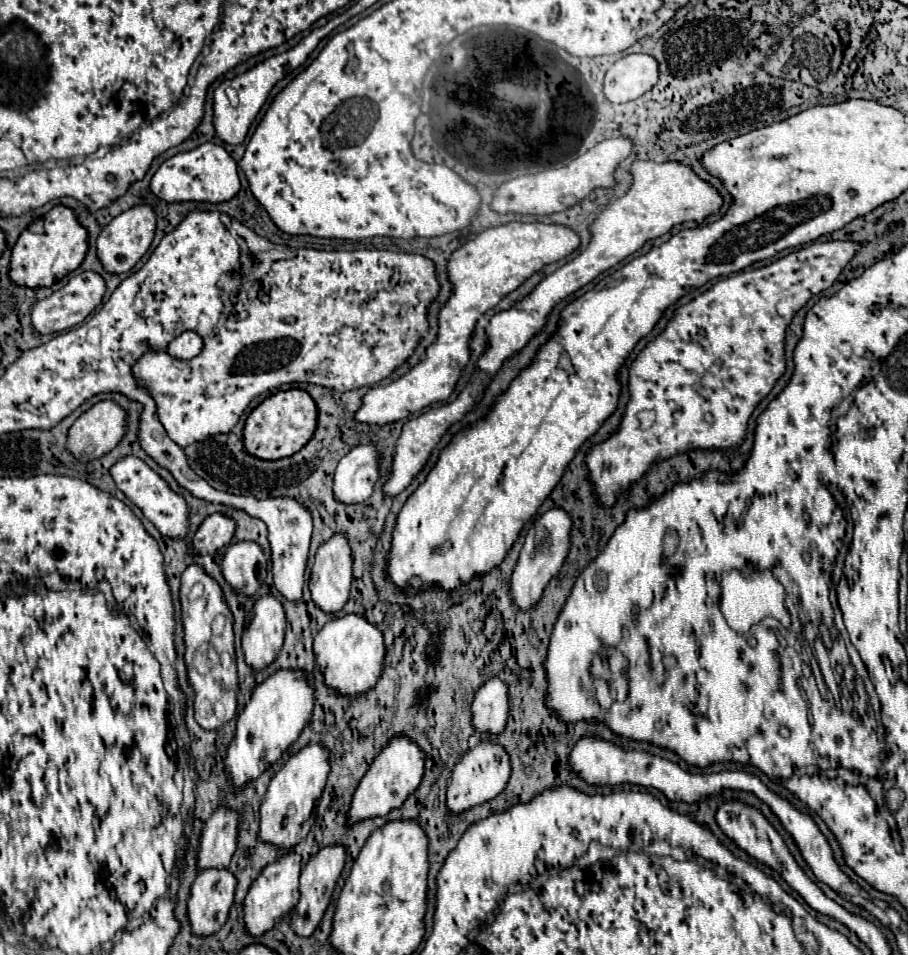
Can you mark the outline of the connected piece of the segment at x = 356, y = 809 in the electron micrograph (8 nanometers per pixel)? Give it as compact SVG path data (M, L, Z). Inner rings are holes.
M396 737L392 739L376 757L376 761L370 765L368 773L362 777L358 789L354 791L350 809L346 811L346 825L360 823L364 819L374 819L374 817L384 817L392 809L398 809L410 793L416 791L420 785L424 771L424 755L422 751L406 737Z

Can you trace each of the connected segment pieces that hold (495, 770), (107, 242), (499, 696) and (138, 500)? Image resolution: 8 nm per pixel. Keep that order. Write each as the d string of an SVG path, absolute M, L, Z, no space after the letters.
M482 741L476 747L468 749L460 761L452 769L452 777L446 787L446 807L450 813L464 813L476 805L482 805L490 799L494 799L510 777L510 761L500 749L500 745L492 745L490 741Z
M138 205L132 207L118 217L114 217L98 235L96 239L96 255L98 261L102 263L104 271L108 273L128 273L148 251L152 239L154 239L154 229L156 229L156 215L152 207L148 205Z
M488 679L472 701L472 727L480 733L498 735L508 719L508 689L500 679Z
M120 459L120 491L150 519L162 535L168 537L184 537L188 527L188 505L180 495L174 495L164 479L156 475L144 461L140 459Z

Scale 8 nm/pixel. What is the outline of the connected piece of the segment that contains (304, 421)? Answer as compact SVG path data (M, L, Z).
M300 389L280 391L276 395L266 397L244 423L244 453L258 457L262 461L276 461L290 457L300 451L308 439L312 437L312 429L316 429L316 407L308 393Z

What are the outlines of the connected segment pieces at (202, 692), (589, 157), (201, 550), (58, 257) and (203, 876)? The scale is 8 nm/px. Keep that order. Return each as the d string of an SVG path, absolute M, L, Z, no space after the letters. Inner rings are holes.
M190 565L182 573L180 585L182 601L182 625L184 625L184 663L188 669L188 681L194 689L194 719L206 731L216 731L236 717L236 695L238 695L238 677L236 677L236 655L234 655L234 633L232 633L232 613L228 611L222 591L214 579L210 579L202 567ZM216 615L226 617L226 625L220 635L212 633L212 621Z
M606 139L574 159L570 165L560 169L544 169L532 175L522 175L502 183L496 189L496 195L490 201L490 209L504 213L522 213L522 215L550 215L556 211L564 211L576 203L580 203L592 189L596 187L612 187L614 185L614 169L616 165L630 155L632 143L628 139Z
M218 513L210 515L202 521L198 531L190 539L190 551L194 555L212 555L230 543L232 533L234 533L232 519Z
M58 205L54 209L50 209L42 219L36 219L36 223L42 223L42 231L22 231L16 245L12 247L12 257L10 257L10 271L8 277L12 283L20 285L20 287L30 287L30 289L38 289L38 287L50 287L54 283L58 283L64 275L72 273L80 261L84 259L84 253L88 249L88 235L84 233L84 229L78 225L76 215Z
M206 869L198 873L186 903L186 917L194 935L208 937L220 931L228 919L234 889L236 879L226 869Z

